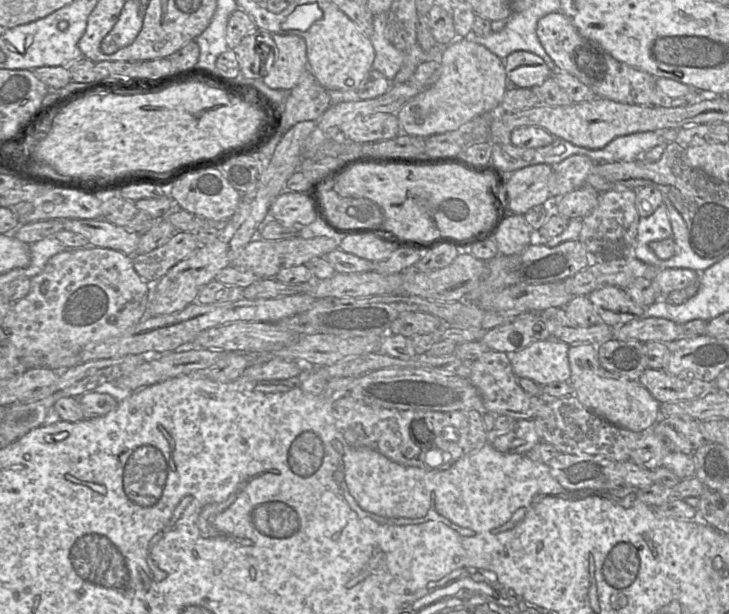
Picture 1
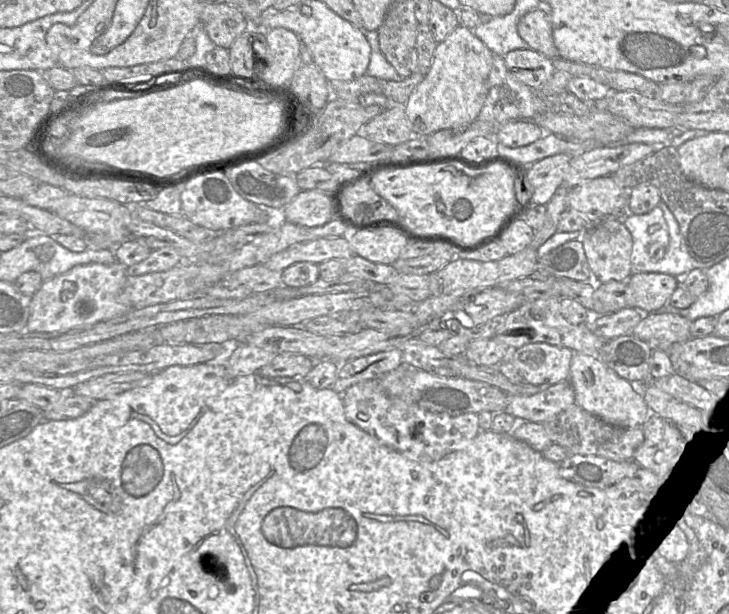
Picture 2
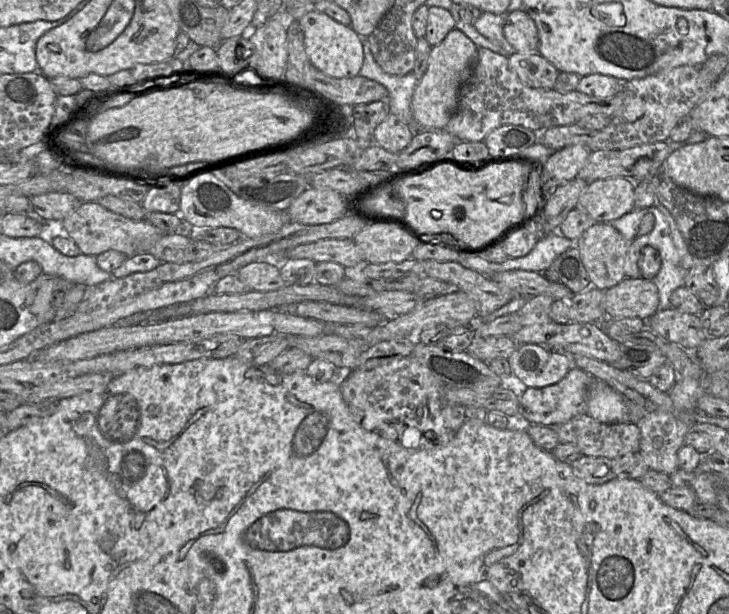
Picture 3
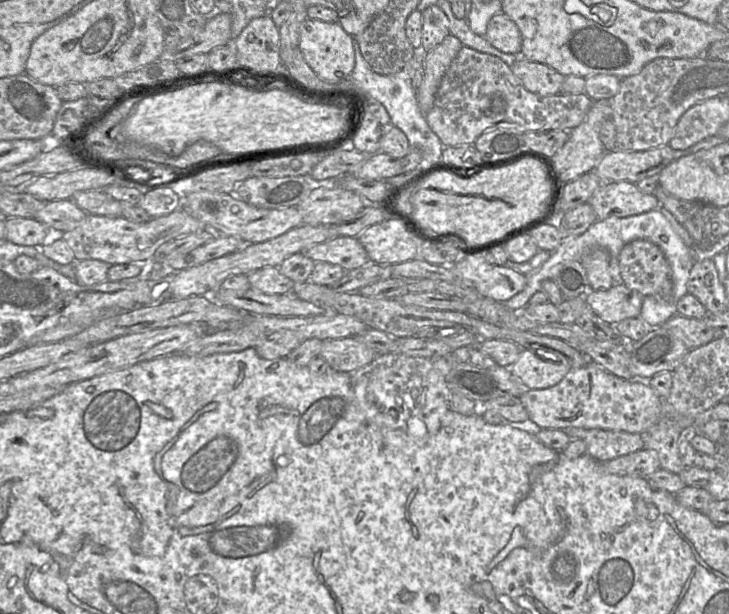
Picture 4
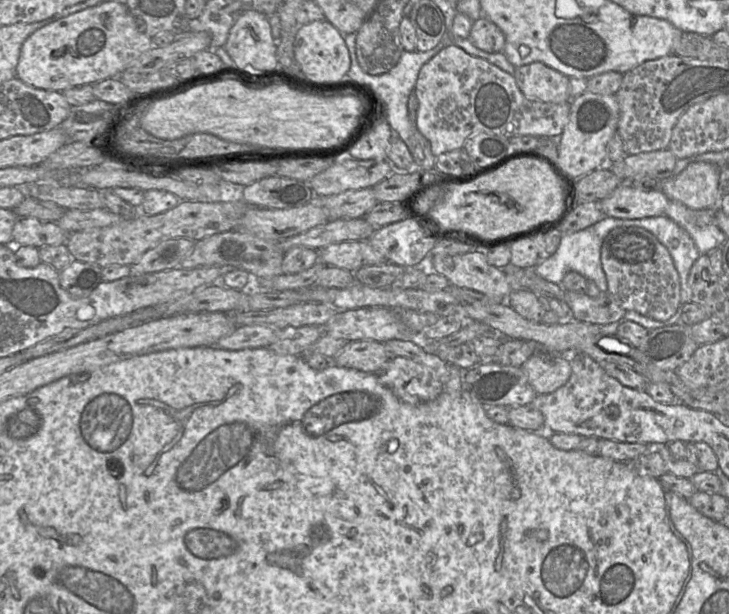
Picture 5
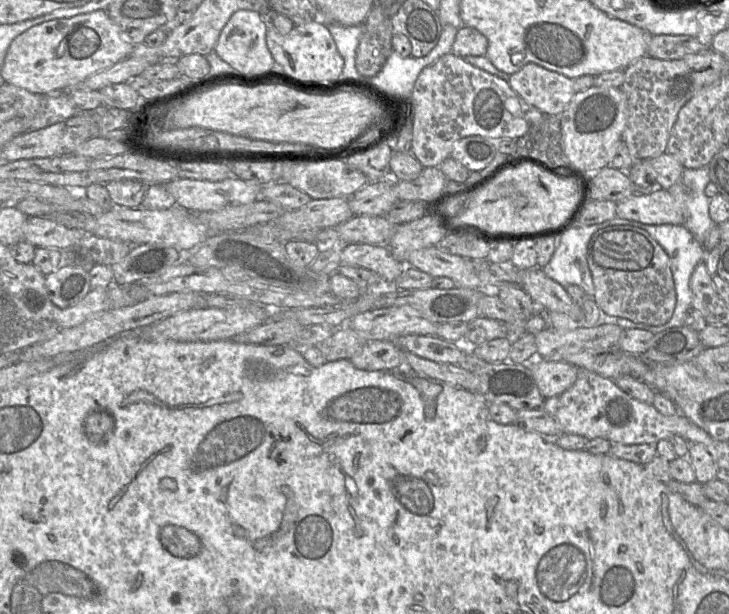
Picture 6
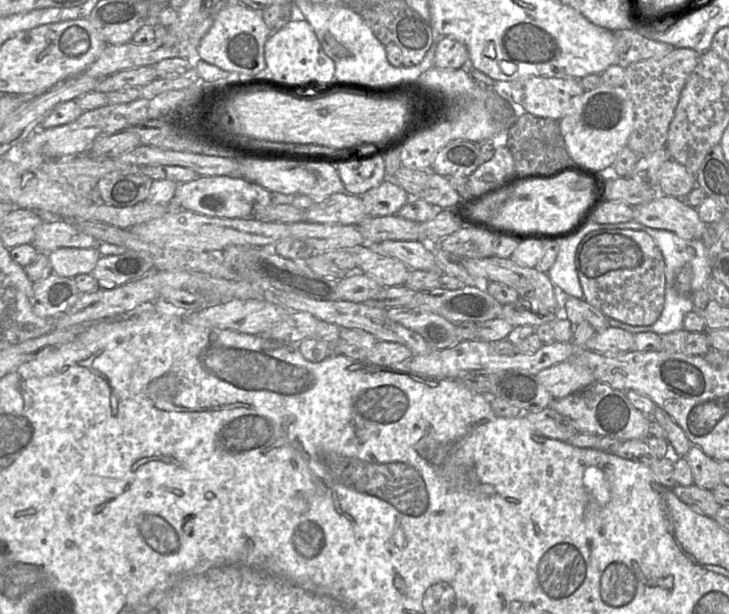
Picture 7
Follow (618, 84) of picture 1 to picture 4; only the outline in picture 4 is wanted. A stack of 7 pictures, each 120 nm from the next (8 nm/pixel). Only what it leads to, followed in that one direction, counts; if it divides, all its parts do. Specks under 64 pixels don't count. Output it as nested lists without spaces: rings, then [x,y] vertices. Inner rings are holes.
[[[503,12],[495,14],[488,22],[484,36],[498,50],[520,57],[522,38],[516,23]]]

